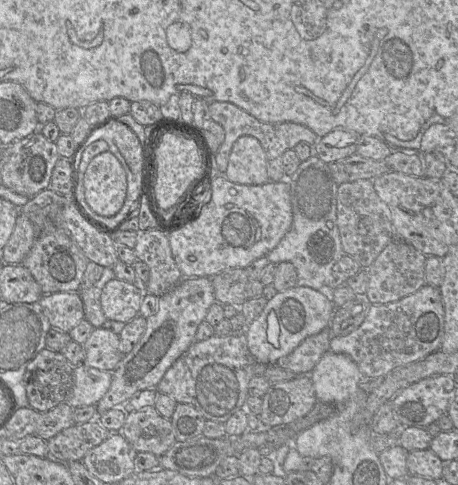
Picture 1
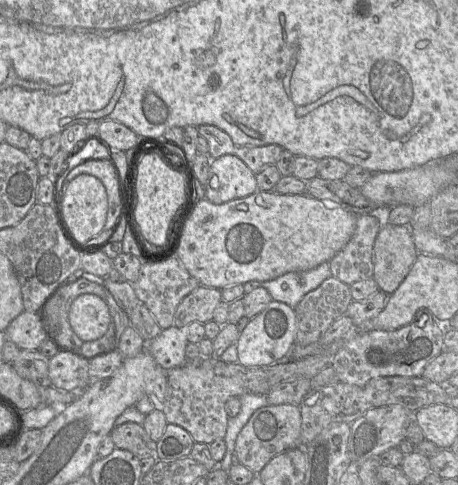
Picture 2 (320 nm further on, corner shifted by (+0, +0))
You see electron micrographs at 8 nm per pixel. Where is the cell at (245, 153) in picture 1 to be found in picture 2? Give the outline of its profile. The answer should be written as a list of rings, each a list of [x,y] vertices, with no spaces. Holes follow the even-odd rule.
[[[235,155],[216,158],[205,185],[205,198],[213,204],[244,198],[258,191],[256,174]]]

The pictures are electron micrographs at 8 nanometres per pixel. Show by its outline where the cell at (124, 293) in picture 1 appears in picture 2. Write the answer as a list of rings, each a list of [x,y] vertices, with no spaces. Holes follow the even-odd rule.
[[[82,294],[72,302],[68,320],[73,332],[88,342],[107,332],[112,317],[104,299],[95,294]]]

